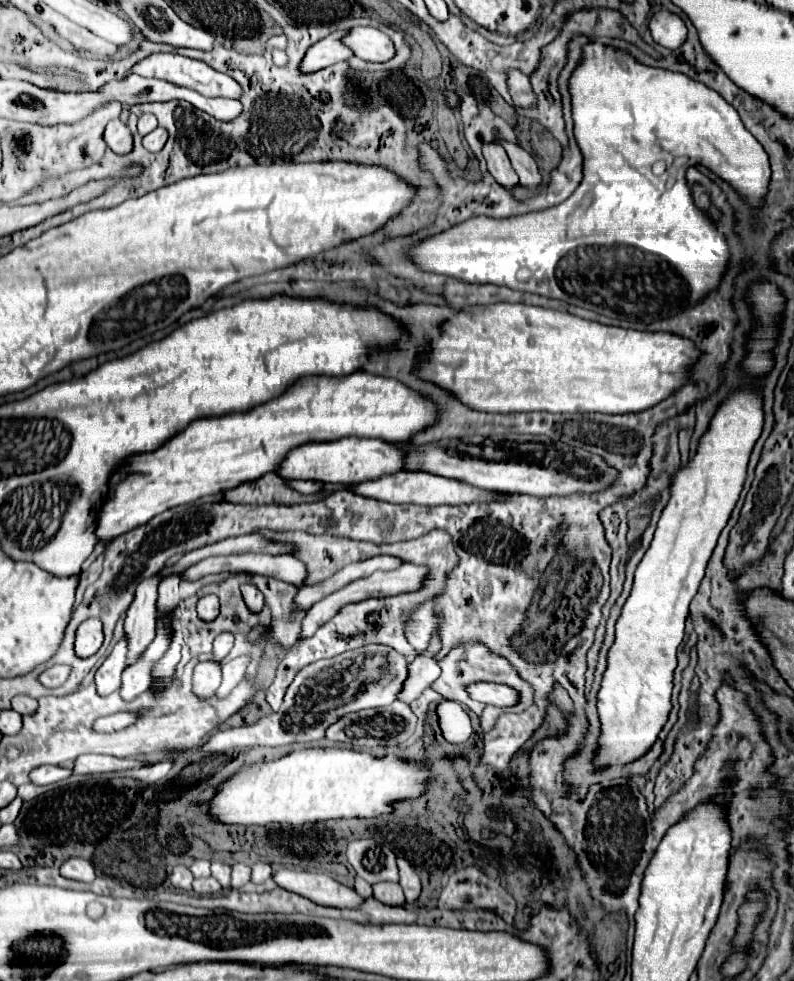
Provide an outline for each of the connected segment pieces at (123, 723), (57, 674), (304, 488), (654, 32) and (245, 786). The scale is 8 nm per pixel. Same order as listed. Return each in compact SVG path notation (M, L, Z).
M129 712L127 714L111 714L111 716L105 716L105 718L97 718L95 720L95 726L93 730L95 732L115 732L115 730L121 730L121 728L127 728L129 724L135 722L135 716L131 716Z
M51 666L45 670L45 682L47 688L57 688L61 686L69 676L69 668L67 666Z
M289 480L287 484L289 484L291 488L303 492L303 494L315 494L315 492L319 492L319 490L323 488L321 482L313 482L313 480Z
M661 10L657 14L653 14L651 22L649 22L649 30L653 40L669 50L677 50L687 36L687 28L683 24L683 20L677 14L671 14L667 10Z
M311 748L311 750L297 750L289 756L269 762L269 764L255 764L249 768L239 770L227 782L217 788L217 796L211 800L209 814L225 824L269 824L269 822L283 822L283 824L305 824L305 822L323 822L331 818L373 818L385 812L393 812L391 802L415 798L425 790L429 772L419 766L419 762L405 762L399 756L385 756L375 758L371 754L355 752L355 750L337 750L337 748Z

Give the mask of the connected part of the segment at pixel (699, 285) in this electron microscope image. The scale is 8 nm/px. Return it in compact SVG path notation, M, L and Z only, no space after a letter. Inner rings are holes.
M599 42L585 46L583 62L573 72L569 90L573 98L575 138L585 158L583 182L575 194L563 204L541 212L501 220L489 216L469 218L415 242L405 250L405 258L421 272L443 274L469 284L509 286L513 290L563 300L567 304L629 322L649 324L691 308L701 300L701 296L707 296L711 288L717 288L731 254L727 241L719 236L713 222L695 208L691 194L687 194L685 170L695 164L707 166L721 180L729 182L749 206L759 208L763 206L769 190L771 168L767 152L741 124L735 108L729 106L715 90L705 84L697 84L685 74L643 66L627 52L601 46ZM679 156L687 158L687 162L679 168L673 186L667 190L668 170ZM659 161L665 162L665 172L655 176L651 166ZM594 246L607 248L609 258L619 264L607 264L605 250L591 250Z

